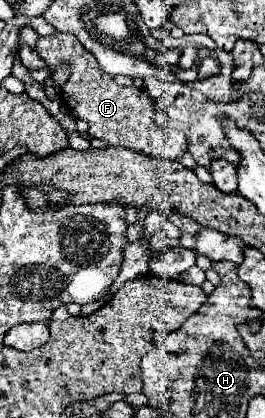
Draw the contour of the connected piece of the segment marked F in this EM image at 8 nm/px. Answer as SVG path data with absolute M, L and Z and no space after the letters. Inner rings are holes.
M58 33L52 37L40 37L36 43L36 51L48 67L56 67L62 61L70 63L72 73L66 85L62 87L62 99L74 113L74 117L88 121L88 133L96 139L106 139L114 147L126 147L130 151L144 153L146 157L160 157L160 159L178 159L186 151L186 137L180 131L166 129L156 125L154 121L154 99L146 95L144 89L134 85L118 87L114 77L104 73L76 37L70 33Z

